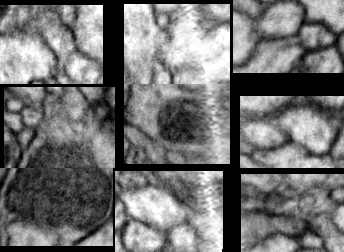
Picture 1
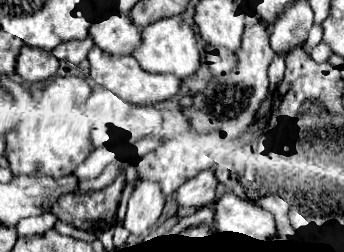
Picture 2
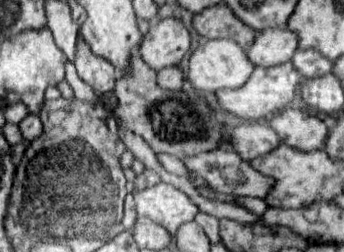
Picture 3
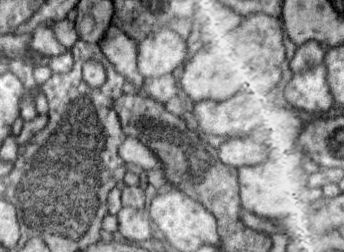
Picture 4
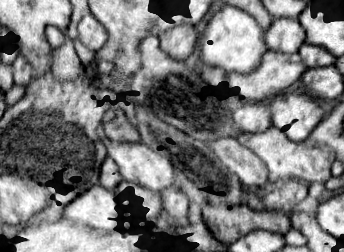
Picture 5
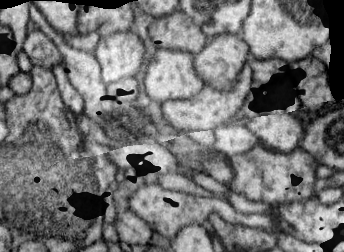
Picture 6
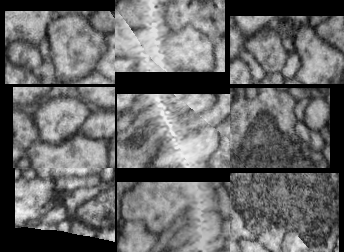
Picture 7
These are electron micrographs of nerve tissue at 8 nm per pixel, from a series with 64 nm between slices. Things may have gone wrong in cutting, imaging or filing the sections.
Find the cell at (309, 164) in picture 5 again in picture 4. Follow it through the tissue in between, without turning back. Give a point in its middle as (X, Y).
(270, 189)

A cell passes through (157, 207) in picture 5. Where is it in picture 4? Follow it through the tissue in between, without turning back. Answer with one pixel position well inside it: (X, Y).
(133, 224)

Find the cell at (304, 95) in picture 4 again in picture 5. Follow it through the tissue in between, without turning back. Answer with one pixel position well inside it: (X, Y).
(325, 81)

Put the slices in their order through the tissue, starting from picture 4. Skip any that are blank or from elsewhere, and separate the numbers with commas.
4, 7, 6, 2, 3, 1, 5

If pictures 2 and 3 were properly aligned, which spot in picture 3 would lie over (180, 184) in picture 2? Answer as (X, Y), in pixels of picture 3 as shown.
(165, 228)

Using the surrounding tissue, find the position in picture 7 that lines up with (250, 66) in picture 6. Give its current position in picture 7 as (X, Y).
(44, 48)

